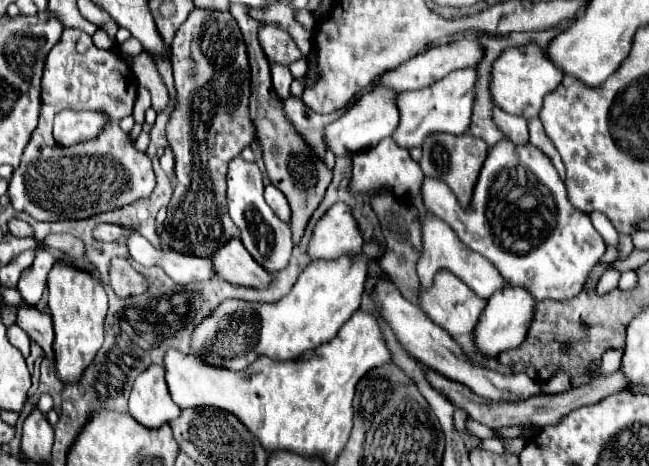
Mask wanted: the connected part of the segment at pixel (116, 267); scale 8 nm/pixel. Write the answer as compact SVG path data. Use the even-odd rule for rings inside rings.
M112 259L110 285L118 297L128 297L144 293L146 279L126 259Z

